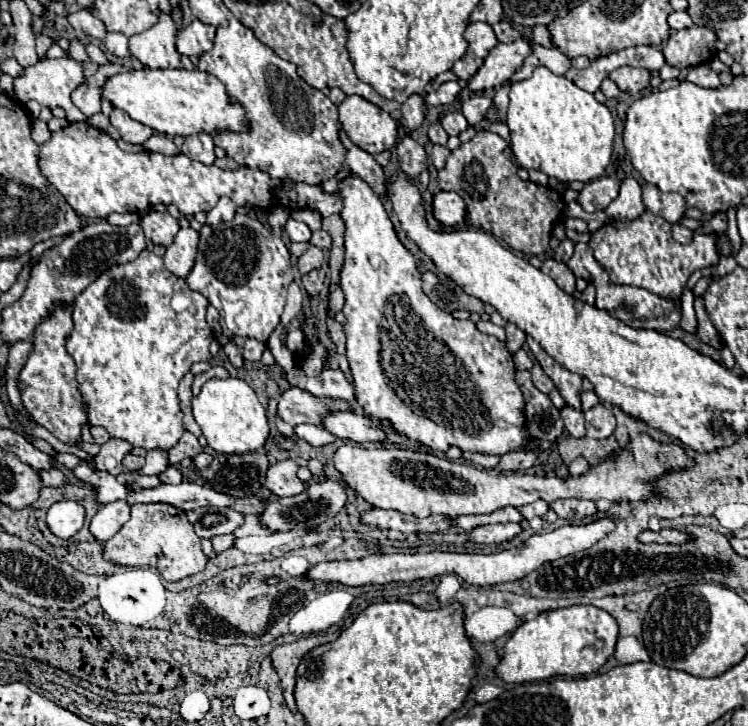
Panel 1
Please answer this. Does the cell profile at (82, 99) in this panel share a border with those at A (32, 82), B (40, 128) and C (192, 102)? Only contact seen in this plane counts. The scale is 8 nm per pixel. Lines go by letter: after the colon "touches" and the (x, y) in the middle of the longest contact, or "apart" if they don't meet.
A: touches (72, 100)
B: apart
C: touches (106, 79)

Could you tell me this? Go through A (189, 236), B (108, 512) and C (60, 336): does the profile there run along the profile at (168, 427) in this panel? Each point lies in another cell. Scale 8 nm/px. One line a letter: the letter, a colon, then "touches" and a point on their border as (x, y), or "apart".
A: touches (170, 271)
B: apart
C: touches (75, 365)

